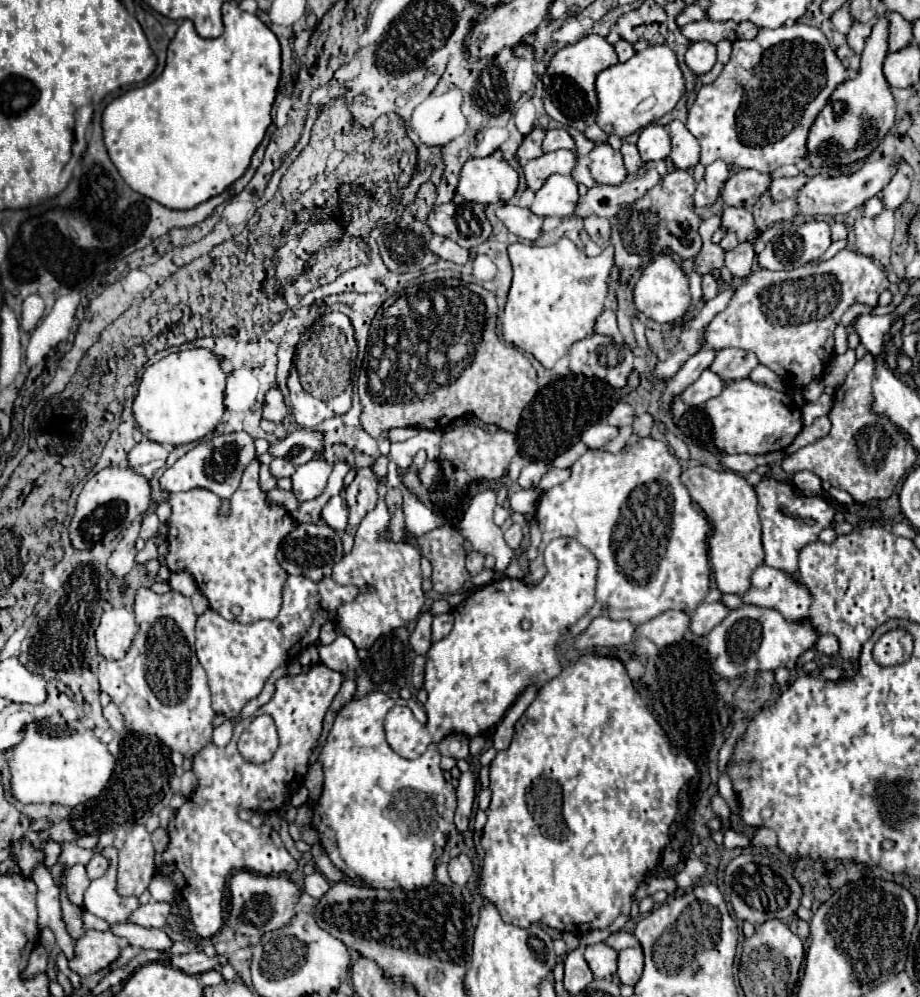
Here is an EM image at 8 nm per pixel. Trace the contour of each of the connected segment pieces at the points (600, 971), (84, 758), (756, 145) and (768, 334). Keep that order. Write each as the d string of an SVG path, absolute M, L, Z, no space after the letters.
M595 943L585 949L585 961L597 979L611 979L617 971L617 951L605 943Z
M53 717L45 721L35 721L23 727L23 739L7 751L9 771L11 771L11 795L21 803L59 803L65 807L75 807L85 803L101 789L105 789L115 759L107 751L93 731L85 729L81 721L65 721L63 717Z
M789 23L777 29L761 29L751 41L733 41L731 59L723 65L721 75L713 83L699 89L685 123L701 145L701 163L709 165L721 159L731 169L757 169L761 173L771 173L785 163L801 165L805 161L809 127L825 107L829 95L845 79L849 79L849 71L817 27Z
M851 249L839 251L833 259L823 261L821 265L803 265L799 269L785 271L767 271L759 269L751 273L745 283L735 291L729 307L715 315L715 319L705 327L705 345L711 349L739 347L753 351L759 363L773 369L787 385L805 387L811 379L822 377L825 366L833 357L833 329L841 321L841 315L853 303L863 303L869 307L877 305L879 295L889 287L883 267L877 265L871 257L855 253Z

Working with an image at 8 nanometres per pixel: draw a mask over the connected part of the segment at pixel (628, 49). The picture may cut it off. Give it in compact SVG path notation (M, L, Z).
M619 39L613 47L615 47L615 53L617 53L617 57L619 57L619 63L625 63L625 61L629 61L629 59L635 55L633 45L627 43L627 41L623 41L623 39Z

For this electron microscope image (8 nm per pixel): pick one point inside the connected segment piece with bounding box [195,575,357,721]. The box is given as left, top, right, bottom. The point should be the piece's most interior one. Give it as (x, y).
(238, 658)

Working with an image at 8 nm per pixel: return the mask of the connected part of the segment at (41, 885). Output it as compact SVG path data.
M41 865L41 869L37 869L37 873L33 873L35 885L37 885L37 909L39 909L39 931L43 929L51 929L59 949L69 957L73 957L73 939L69 937L67 929L65 929L65 921L63 921L63 913L61 913L61 901L59 901L59 887L55 887L49 871Z

